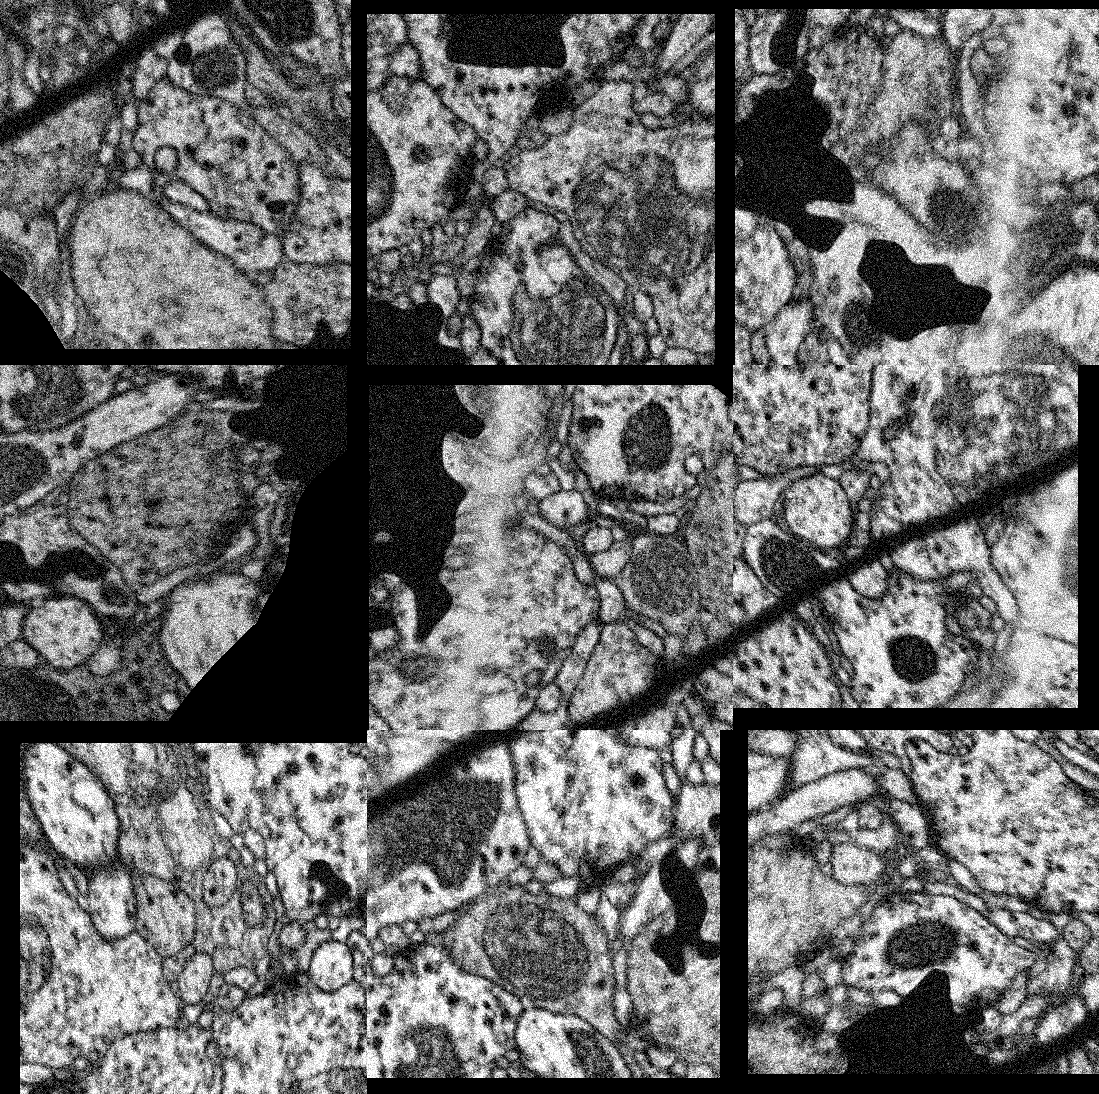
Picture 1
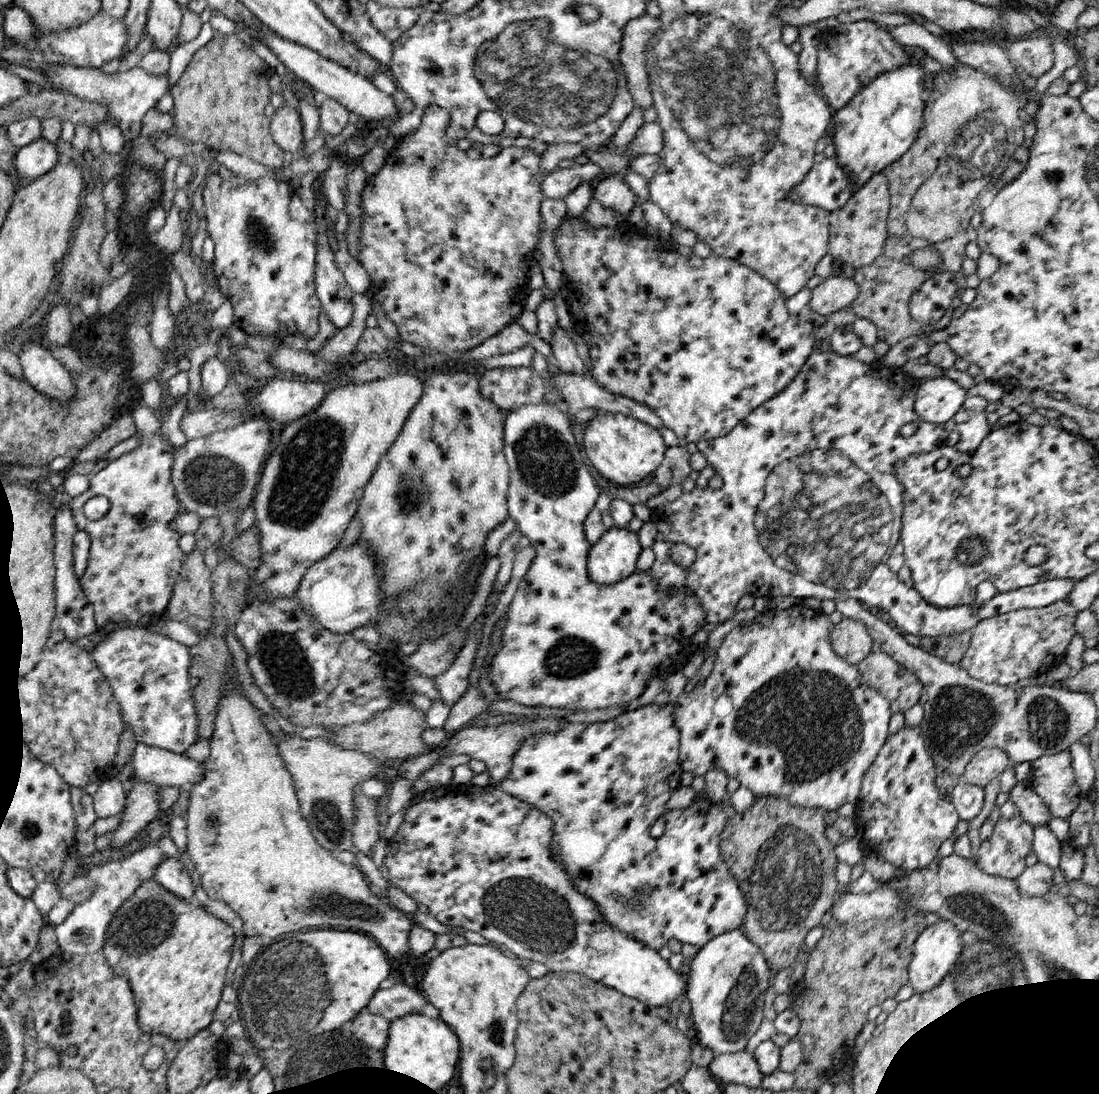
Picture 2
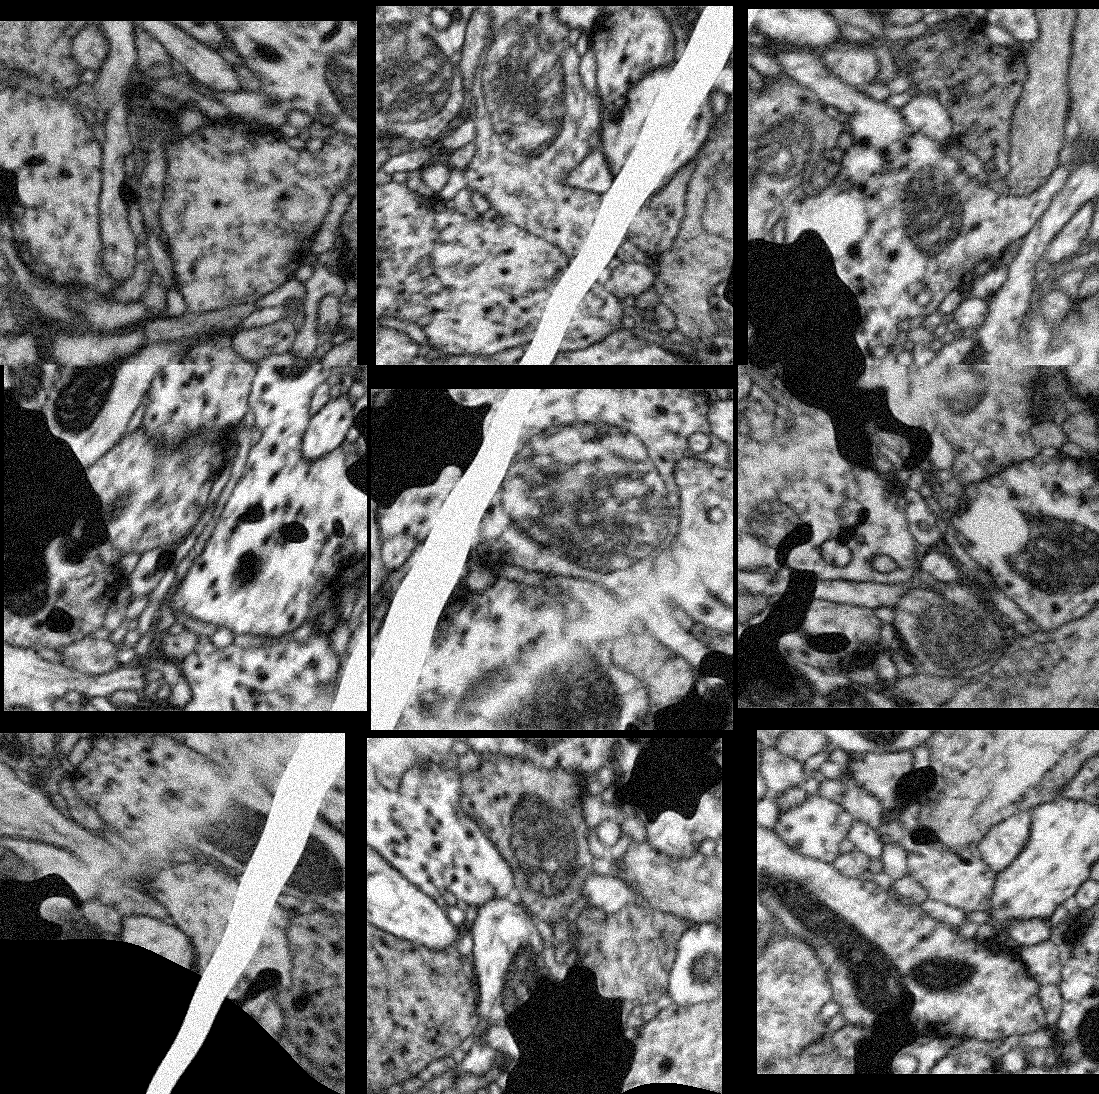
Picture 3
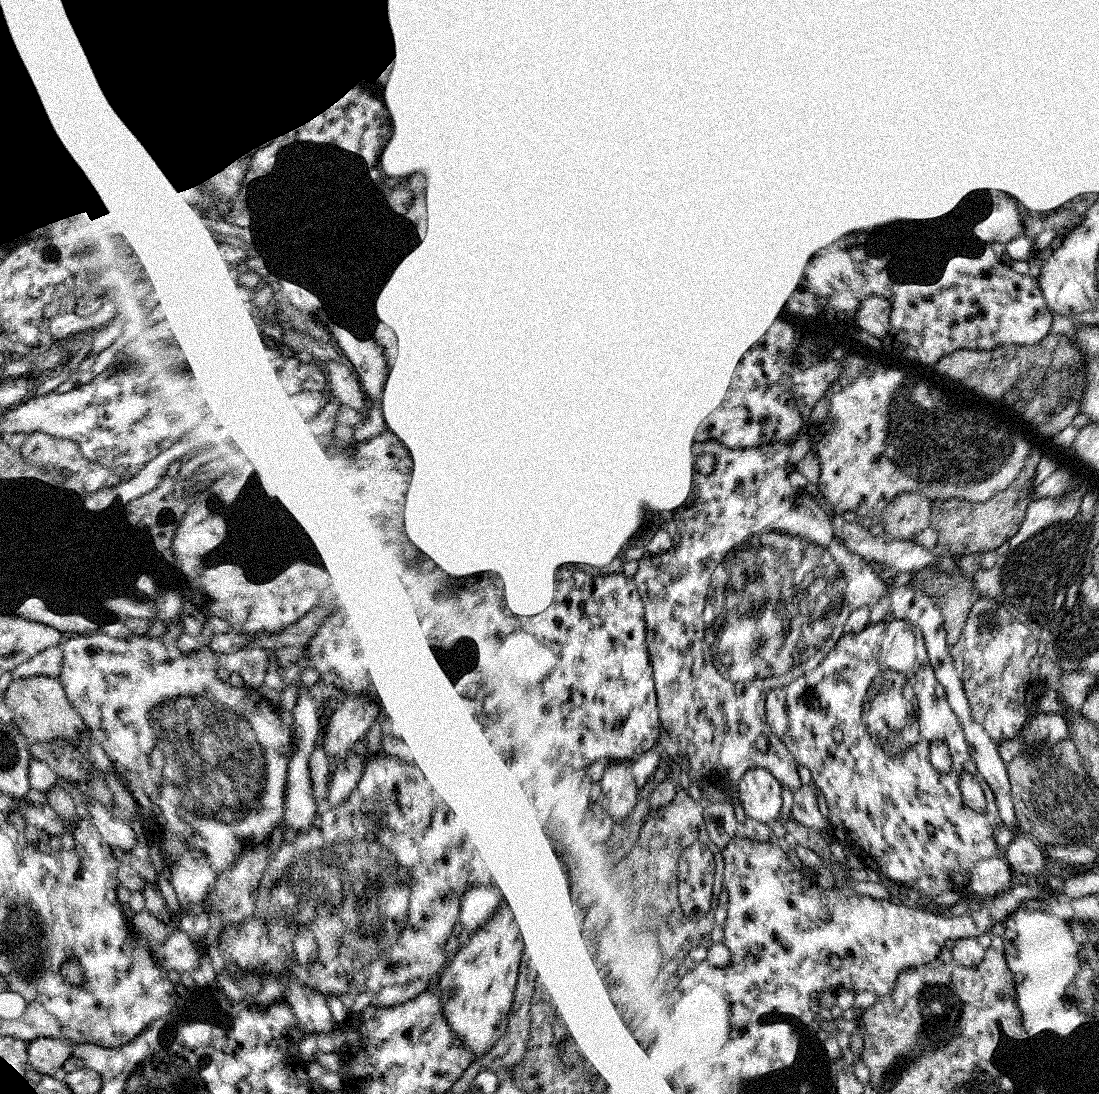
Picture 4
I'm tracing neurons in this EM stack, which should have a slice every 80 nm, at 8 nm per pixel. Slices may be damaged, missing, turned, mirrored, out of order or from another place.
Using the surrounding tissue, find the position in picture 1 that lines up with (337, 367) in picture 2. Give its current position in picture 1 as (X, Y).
(1077, 971)

